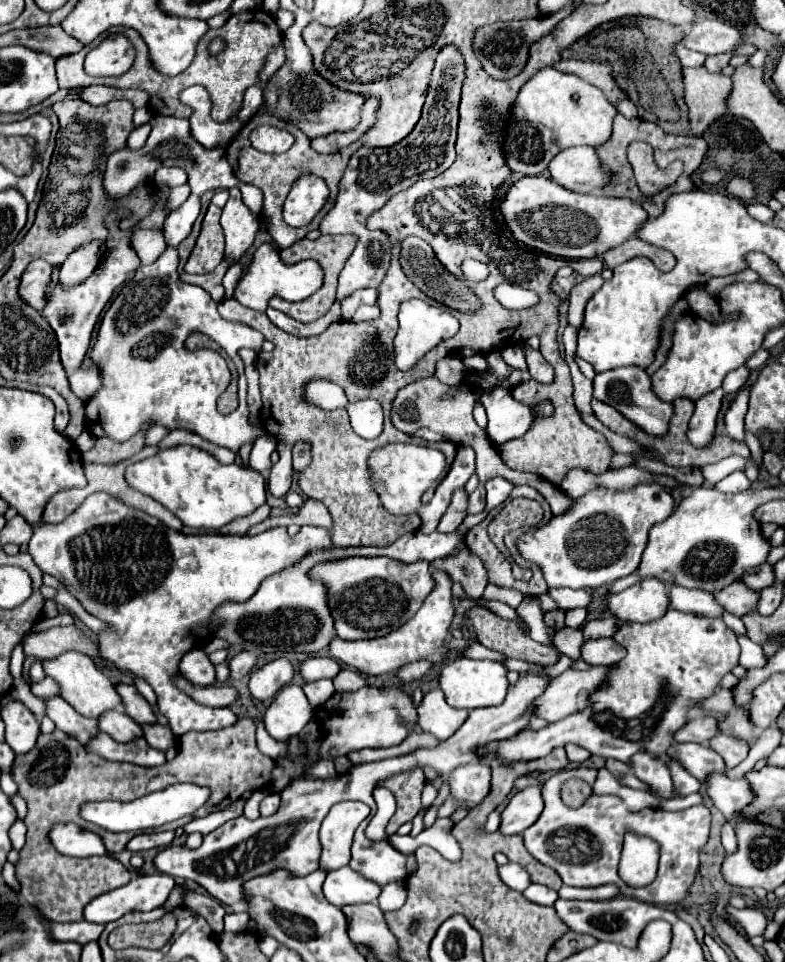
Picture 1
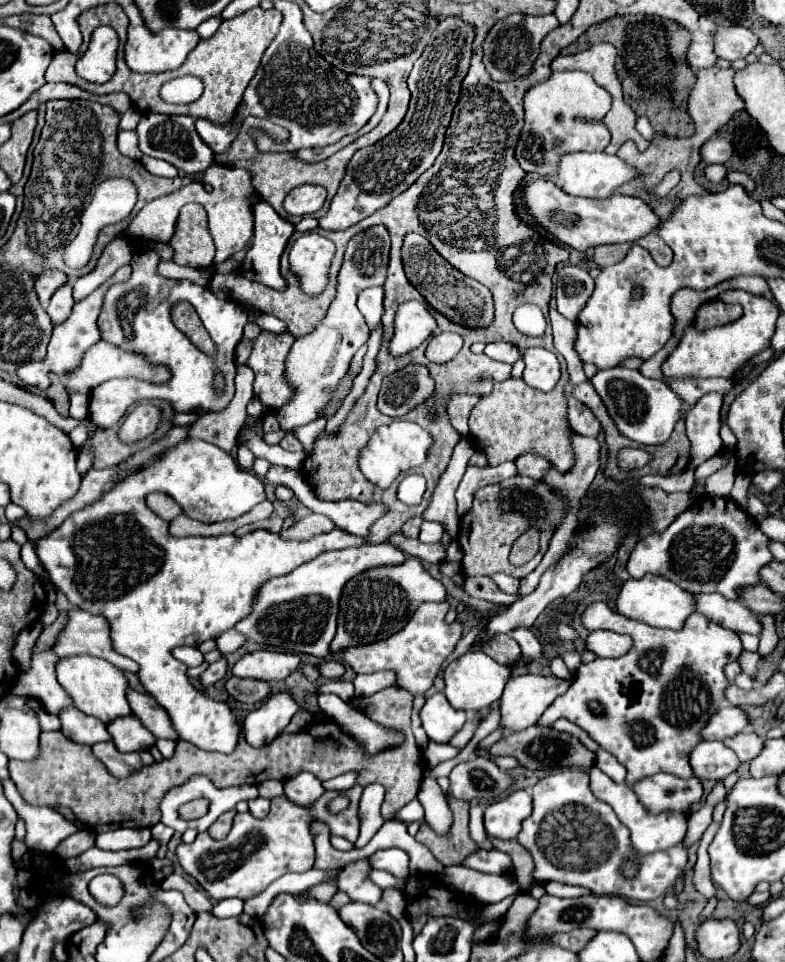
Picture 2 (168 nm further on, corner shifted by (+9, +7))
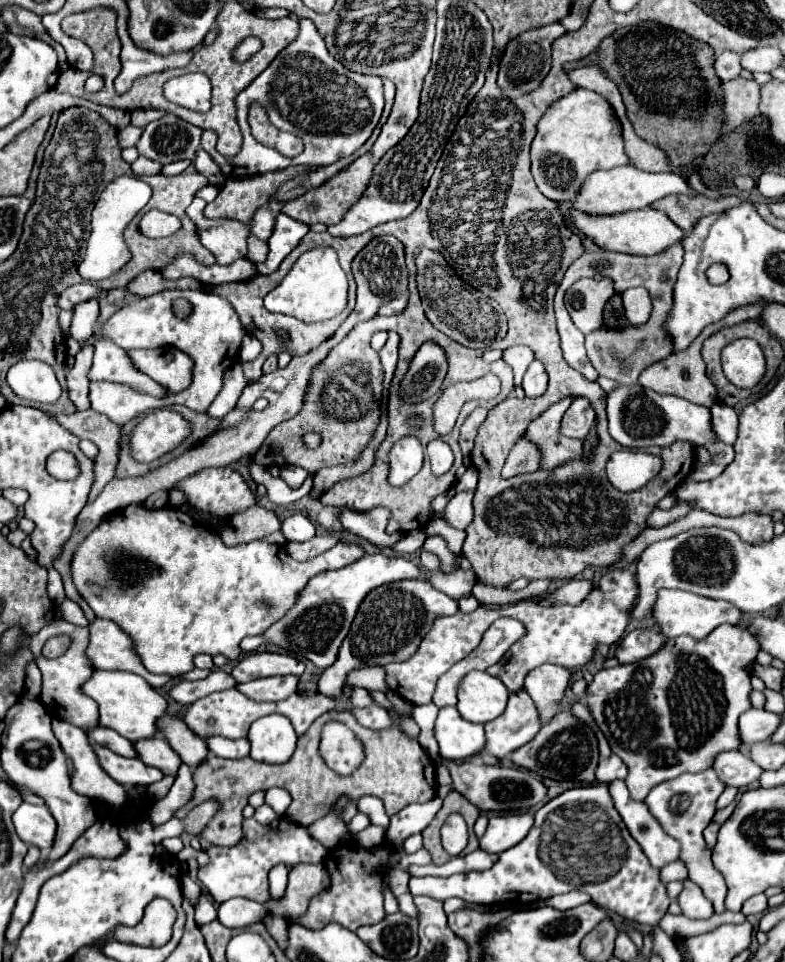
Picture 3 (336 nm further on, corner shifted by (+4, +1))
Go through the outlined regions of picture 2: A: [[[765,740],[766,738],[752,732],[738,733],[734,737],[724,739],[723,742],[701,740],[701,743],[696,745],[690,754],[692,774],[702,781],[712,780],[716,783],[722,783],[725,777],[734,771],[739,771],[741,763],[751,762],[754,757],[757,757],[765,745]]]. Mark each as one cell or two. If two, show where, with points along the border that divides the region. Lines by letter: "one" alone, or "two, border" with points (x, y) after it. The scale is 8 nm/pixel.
A: two, border (722, 742), (733, 751), (742, 762)

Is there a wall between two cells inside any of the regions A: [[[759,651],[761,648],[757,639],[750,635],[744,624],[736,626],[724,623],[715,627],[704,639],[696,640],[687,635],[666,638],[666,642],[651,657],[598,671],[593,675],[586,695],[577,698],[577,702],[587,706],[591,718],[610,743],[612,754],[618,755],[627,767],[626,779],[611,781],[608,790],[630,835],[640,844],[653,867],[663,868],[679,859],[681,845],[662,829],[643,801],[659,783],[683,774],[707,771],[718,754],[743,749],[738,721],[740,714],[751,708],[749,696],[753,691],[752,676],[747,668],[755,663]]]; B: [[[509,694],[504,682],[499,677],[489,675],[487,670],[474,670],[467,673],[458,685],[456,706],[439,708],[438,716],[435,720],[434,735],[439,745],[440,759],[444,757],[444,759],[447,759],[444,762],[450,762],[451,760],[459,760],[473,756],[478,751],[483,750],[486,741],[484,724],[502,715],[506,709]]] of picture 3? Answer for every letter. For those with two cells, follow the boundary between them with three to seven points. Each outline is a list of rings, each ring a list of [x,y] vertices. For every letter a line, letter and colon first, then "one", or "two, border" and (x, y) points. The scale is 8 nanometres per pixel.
A: two, border (625, 780), (624, 784), (629, 795), (642, 802)
B: two, border (455, 706), (463, 718), (483, 724)

